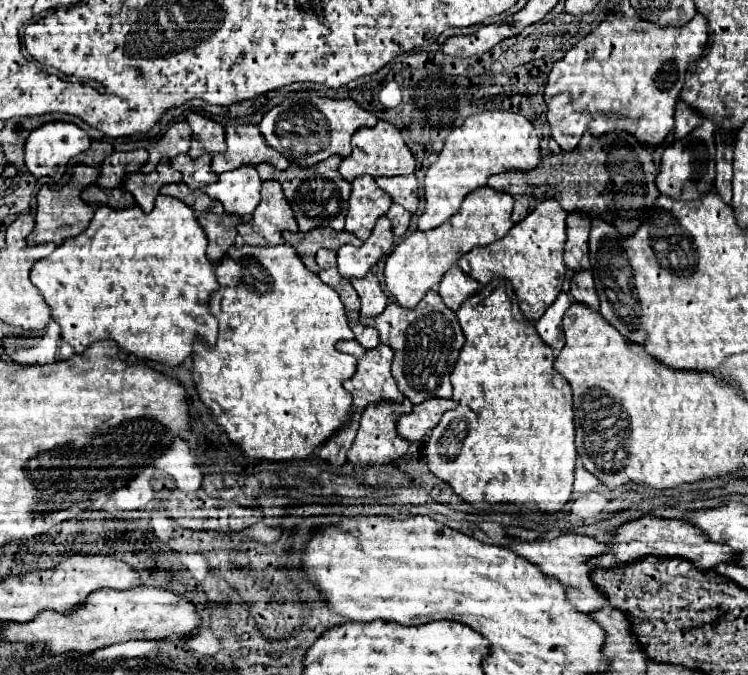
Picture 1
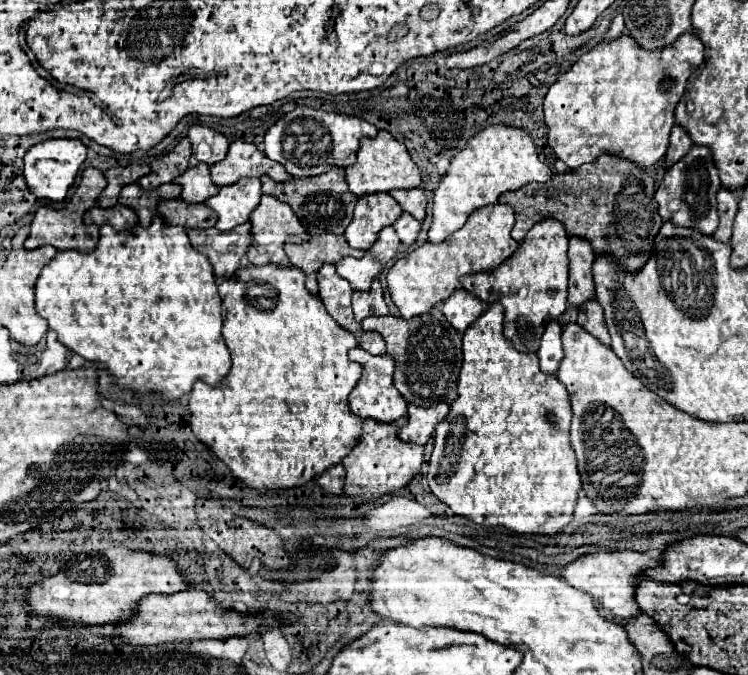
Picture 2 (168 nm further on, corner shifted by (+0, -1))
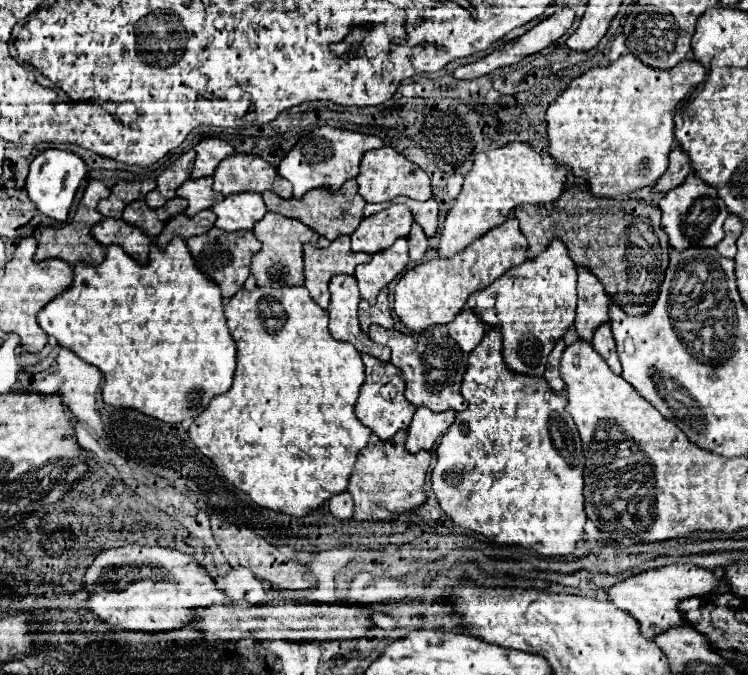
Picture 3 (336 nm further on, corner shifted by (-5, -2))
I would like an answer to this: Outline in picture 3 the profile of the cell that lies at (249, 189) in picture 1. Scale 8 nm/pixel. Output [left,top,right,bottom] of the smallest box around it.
[212,192,268,232]

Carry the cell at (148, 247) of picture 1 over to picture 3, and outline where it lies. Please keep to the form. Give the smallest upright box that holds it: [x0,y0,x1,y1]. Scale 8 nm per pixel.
[38,238,236,424]

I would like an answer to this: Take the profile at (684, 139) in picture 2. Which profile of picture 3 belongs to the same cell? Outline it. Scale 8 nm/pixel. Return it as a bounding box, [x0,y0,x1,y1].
[654,146,690,194]

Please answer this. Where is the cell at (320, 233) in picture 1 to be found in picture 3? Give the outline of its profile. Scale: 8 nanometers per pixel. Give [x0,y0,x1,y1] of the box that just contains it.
[304,236,372,308]

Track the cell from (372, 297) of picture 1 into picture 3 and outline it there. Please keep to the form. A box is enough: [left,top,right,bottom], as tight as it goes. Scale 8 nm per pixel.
[358,292,392,332]

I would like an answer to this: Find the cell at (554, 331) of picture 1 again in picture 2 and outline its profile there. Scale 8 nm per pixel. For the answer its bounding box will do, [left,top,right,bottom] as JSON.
[539,321,563,373]

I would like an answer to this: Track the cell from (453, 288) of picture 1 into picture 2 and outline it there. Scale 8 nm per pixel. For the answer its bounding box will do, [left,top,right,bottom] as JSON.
[441,289,487,333]

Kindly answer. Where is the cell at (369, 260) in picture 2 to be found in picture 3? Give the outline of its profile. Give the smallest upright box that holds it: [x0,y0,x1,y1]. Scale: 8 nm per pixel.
[356,238,408,304]

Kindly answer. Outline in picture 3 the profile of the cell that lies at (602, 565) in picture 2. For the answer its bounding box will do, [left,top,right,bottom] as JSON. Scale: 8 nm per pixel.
[608,564,726,640]

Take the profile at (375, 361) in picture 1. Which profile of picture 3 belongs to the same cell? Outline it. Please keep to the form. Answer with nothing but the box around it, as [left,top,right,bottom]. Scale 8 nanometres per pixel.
[356,354,416,440]

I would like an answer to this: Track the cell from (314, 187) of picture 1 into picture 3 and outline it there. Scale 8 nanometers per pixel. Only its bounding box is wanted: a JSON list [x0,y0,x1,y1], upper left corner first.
[262,180,366,240]

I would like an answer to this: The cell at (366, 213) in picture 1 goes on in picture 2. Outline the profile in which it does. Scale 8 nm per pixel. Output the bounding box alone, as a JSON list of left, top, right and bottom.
[345,193,403,249]

